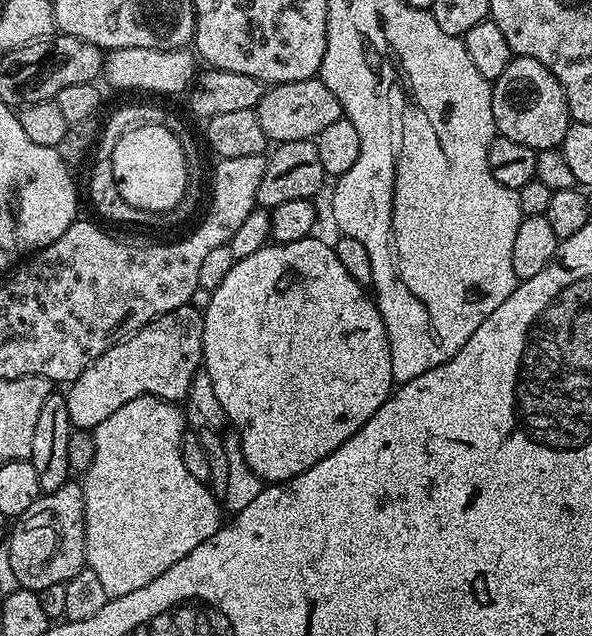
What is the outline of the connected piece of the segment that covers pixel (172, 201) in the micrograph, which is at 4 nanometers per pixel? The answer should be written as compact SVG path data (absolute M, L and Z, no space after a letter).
M136 124L126 130L117 140L117 144L111 153L111 167L113 176L119 184L119 195L124 202L128 202L133 208L145 210L148 214L165 214L168 210L174 210L179 201L188 193L187 190L187 154L184 143L169 132L169 128L161 128L154 124Z

